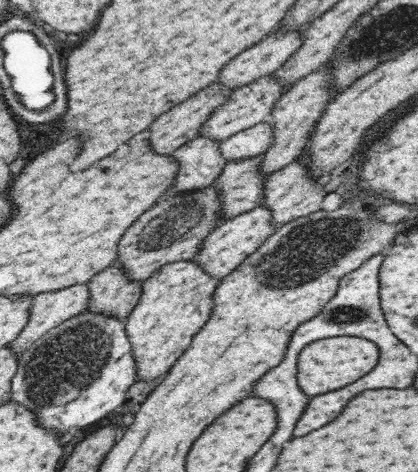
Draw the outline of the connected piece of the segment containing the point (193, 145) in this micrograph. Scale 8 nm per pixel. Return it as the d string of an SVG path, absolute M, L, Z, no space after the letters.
M197 136L171 152L179 168L166 195L180 195L211 185L228 163L219 152L220 141Z

